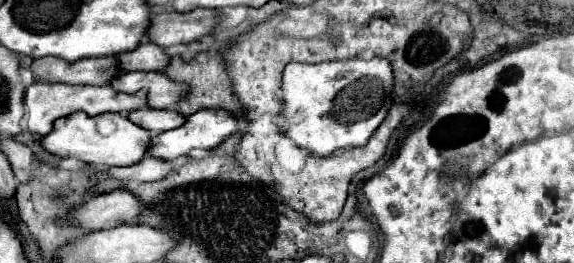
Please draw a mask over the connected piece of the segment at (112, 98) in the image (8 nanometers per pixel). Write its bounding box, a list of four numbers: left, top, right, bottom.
[25,82,147,136]

